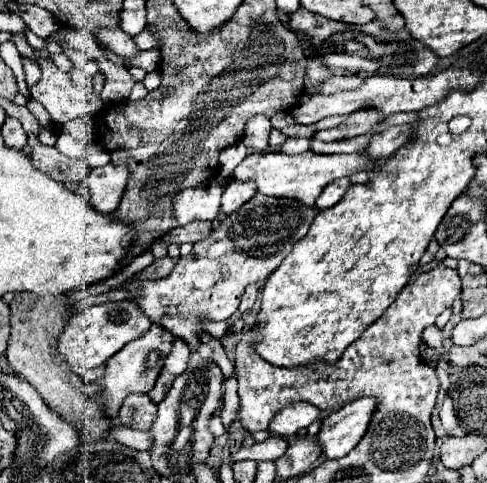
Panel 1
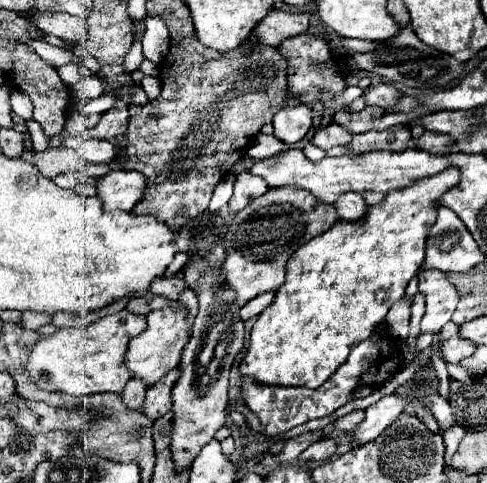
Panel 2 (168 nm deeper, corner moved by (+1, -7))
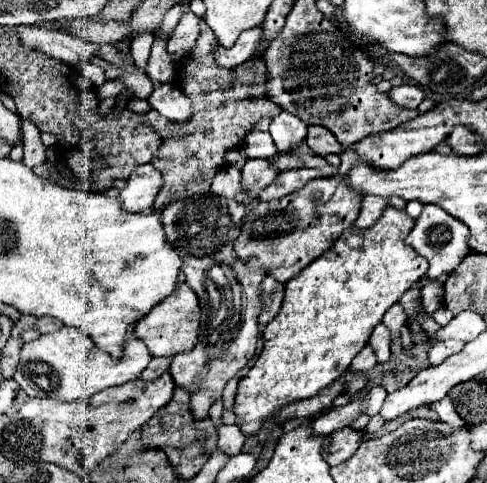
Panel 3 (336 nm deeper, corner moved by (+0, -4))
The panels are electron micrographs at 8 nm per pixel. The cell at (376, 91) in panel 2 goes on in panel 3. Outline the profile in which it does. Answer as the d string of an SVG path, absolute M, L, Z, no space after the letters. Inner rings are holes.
M414 84L394 86L388 90L388 96L394 104L398 104L402 108L418 108L418 104L424 100L424 92Z

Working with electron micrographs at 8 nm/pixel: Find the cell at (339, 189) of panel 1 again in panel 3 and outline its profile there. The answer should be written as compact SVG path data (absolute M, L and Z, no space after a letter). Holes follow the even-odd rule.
M370 194L368 196L362 196L360 214L358 214L354 226L358 226L358 228L370 228L370 226L374 226L386 206L388 206L388 198L370 196Z

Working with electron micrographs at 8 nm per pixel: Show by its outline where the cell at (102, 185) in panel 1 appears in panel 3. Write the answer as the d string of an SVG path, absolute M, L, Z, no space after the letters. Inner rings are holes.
M152 164L138 166L126 186L120 190L120 202L126 212L150 212L156 194L162 188L162 176Z

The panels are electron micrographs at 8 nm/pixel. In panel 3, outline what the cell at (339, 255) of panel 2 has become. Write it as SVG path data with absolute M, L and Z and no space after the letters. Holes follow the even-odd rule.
M388 206L372 228L347 228L336 240L336 244L332 244L332 248L324 252L324 256L318 256L296 278L286 282L282 308L262 332L262 338L266 340L262 352L256 358L254 366L238 382L234 412L240 418L240 430L244 434L256 434L262 422L268 420L274 410L280 410L284 404L290 404L294 400L310 398L320 388L340 378L348 370L352 358L366 346L374 326L382 320L384 312L426 274L428 262L404 242L414 222L416 220L406 210Z

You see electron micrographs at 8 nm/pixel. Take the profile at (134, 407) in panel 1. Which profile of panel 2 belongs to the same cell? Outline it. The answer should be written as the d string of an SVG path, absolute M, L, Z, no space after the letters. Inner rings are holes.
M131 379L125 387L125 391L121 393L121 399L127 407L131 407L133 411L141 411L143 399L145 399L145 391L147 391L147 383L143 383L141 379Z

